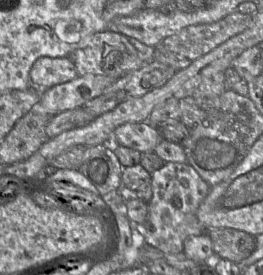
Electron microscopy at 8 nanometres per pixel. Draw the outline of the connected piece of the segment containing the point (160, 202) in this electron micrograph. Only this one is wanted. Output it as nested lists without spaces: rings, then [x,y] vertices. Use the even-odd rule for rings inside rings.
[[[166,162],[151,174],[152,198],[148,203],[146,220],[138,225],[145,243],[165,254],[183,252],[184,241],[190,236],[199,236],[206,228],[197,218],[198,208],[210,192],[211,187],[189,163]]]

